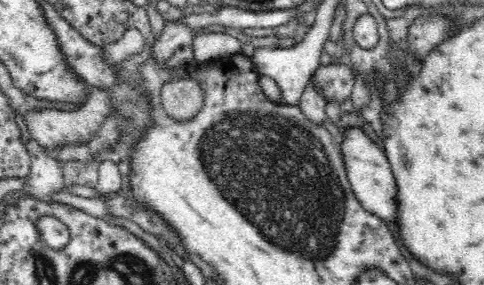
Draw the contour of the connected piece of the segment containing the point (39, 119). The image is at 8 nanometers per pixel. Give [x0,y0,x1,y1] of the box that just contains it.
[20,87,112,148]

